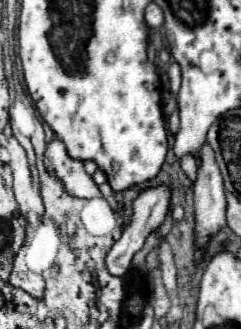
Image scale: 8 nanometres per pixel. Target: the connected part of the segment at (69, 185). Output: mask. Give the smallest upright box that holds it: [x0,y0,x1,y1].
[44,138,100,198]

